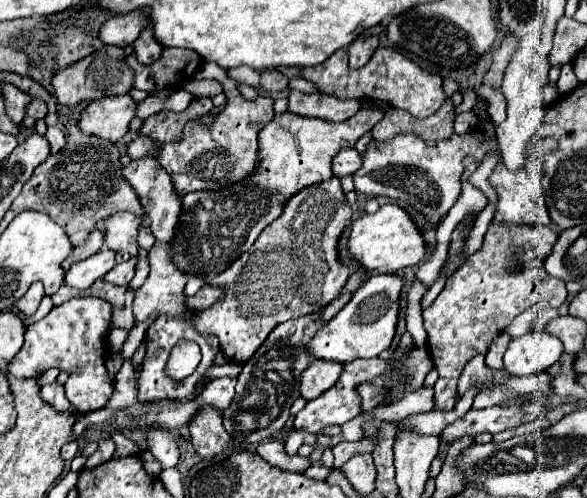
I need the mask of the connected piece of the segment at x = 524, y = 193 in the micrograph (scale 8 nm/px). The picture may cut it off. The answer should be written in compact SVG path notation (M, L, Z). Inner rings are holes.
M500 160L500 164L494 168L494 172L490 176L490 184L498 194L492 224L508 224L508 226L510 224L530 224L530 226L550 226L552 224L548 208L544 204L544 192L542 192L540 176L536 176L524 168L518 172L512 172Z

